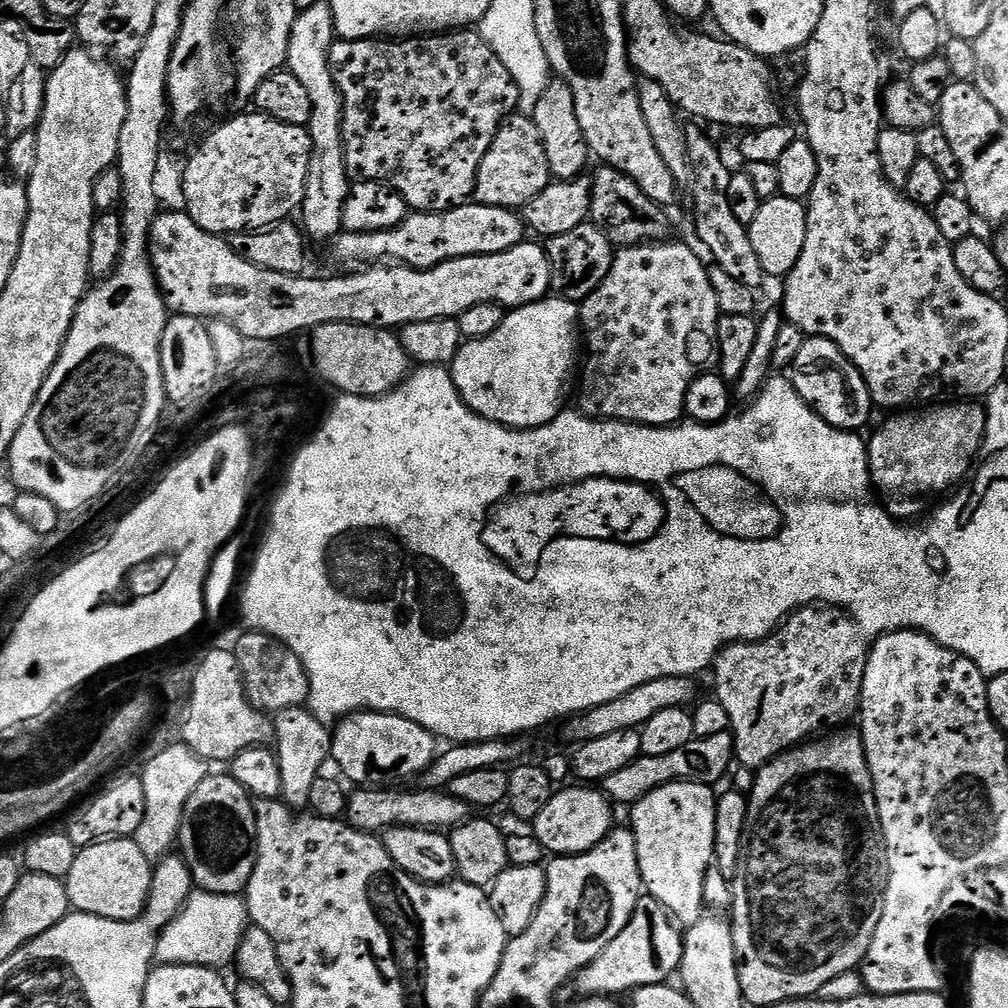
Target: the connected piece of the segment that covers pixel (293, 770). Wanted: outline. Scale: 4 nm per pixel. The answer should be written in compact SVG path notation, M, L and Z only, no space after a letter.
M307 707L281 708L274 716L274 751L282 776L280 799L293 810L304 810L310 802L310 790L322 774L324 763L329 763L332 732L325 721L319 720Z

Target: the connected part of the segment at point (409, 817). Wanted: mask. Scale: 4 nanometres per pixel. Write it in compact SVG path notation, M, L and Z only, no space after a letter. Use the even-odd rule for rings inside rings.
M364 786L348 797L347 823L360 832L383 833L386 828L427 828L429 830L451 830L457 824L469 819L470 807L466 802L454 798L444 790L419 790L420 792L396 792L400 790L381 790L376 786Z

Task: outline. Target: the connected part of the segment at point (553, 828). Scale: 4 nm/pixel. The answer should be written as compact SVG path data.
M564 786L546 802L542 814L534 821L536 841L544 847L545 853L561 856L575 856L577 852L589 852L596 844L601 844L614 827L612 811L614 805L603 791L592 786Z

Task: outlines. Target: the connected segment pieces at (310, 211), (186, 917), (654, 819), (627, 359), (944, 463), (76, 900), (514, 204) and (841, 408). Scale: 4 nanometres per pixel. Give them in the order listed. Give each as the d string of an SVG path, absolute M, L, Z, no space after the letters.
M318 2L314 6L303 9L297 15L294 26L290 30L290 48L286 68L287 71L294 74L294 78L298 78L298 82L302 82L306 94L310 94L310 122L306 127L308 137L312 139L312 153L310 154L310 166L306 170L304 197L298 209L298 216L304 219L303 231L309 241L325 240L325 242L331 242L340 235L344 226L342 210L346 210L346 198L350 187L350 177L344 157L344 135L340 129L344 117L344 103L332 77L332 67L328 61L328 51L332 48L333 43L334 25L331 6L328 2Z
M194 890L189 894L182 911L161 930L156 939L155 959L160 964L193 964L199 968L223 969L223 964L231 965L235 961L238 946L249 927L248 905L240 896Z
M681 780L663 784L658 790L646 794L631 809L630 827L636 836L636 853L640 879L647 895L653 896L680 926L691 926L705 915L704 879L706 870L714 864L714 822L716 821L717 793L707 784L692 784Z
M653 242L651 244L637 244L635 248L620 248L613 255L610 274L580 304L580 327L582 340L588 343L588 361L583 361L584 377L580 380L580 404L579 411L585 416L591 416L597 420L624 420L628 424L646 424L653 428L671 426L684 416L684 399L690 382L713 363L717 355L716 331L722 315L718 306L718 298L714 298L714 286L710 286L708 268L690 249L684 244L672 244L673 242Z
M936 402L915 410L900 410L889 416L892 417L872 437L867 437L868 468L872 471L875 491L881 497L885 496L888 513L901 522L912 522L925 515L924 503L931 496L939 492L951 493L973 471L981 455L980 443L986 440L984 431L988 418L985 409L976 402Z
M117 838L115 840L102 840L88 845L77 851L74 858L74 870L66 877L68 889L68 903L77 912L85 912L91 916L101 916L111 920L136 920L143 914L152 885L153 861L138 850L135 839Z
M527 115L509 116L498 130L486 158L482 158L482 166L476 175L475 203L520 210L535 196L542 194L542 190L546 190L548 183L550 183L550 173L546 162L546 146L542 146L542 134L538 134L538 126Z
M821 336L807 337L798 350L798 358L794 358L790 369L790 379L794 390L798 390L808 405L831 426L845 430L860 430L860 427L874 413L872 396L868 392L862 374L849 360L833 340Z

